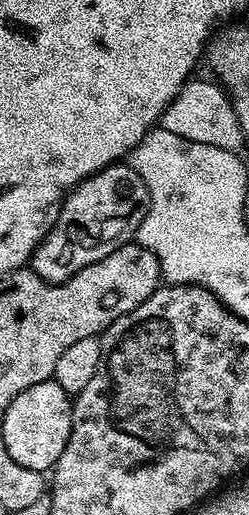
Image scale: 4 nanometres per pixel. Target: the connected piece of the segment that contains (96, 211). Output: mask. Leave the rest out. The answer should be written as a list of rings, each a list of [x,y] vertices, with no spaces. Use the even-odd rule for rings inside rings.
[[[116,162],[99,172],[94,172],[91,177],[68,192],[57,222],[52,226],[47,237],[31,253],[29,261],[31,271],[37,273],[45,282],[63,284],[69,278],[73,278],[77,270],[85,270],[85,266],[93,266],[93,262],[101,262],[105,254],[113,254],[113,250],[117,250],[134,237],[135,231],[145,218],[150,201],[145,182],[132,170],[130,163]]]

